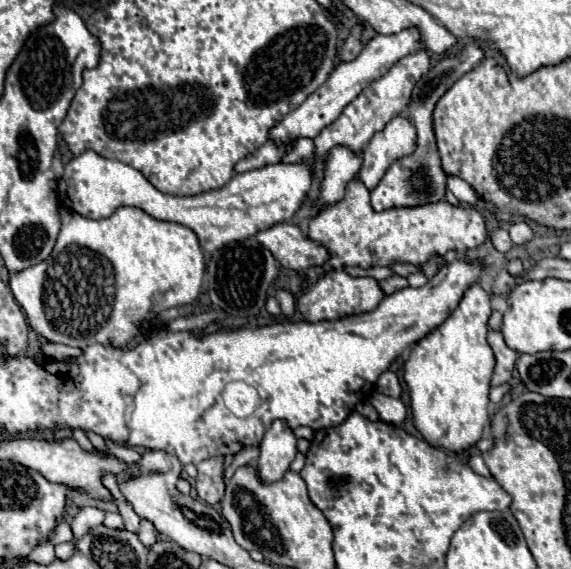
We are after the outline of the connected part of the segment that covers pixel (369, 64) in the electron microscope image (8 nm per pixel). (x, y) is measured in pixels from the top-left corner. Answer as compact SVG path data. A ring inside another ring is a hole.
M406 28L392 36L376 34L370 42L364 44L364 50L360 52L356 60L350 60L348 64L338 64L334 72L330 74L330 78L312 96L308 96L308 100L304 100L300 108L292 110L280 124L276 124L270 130L270 138L278 142L290 142L302 136L316 138L328 124L332 124L332 120L336 120L336 116L340 116L340 112L344 110L344 104L350 104L372 80L378 80L380 76L384 76L384 72L388 72L388 68L392 68L396 60L418 50L424 50L424 44L420 42L420 34L416 28Z

